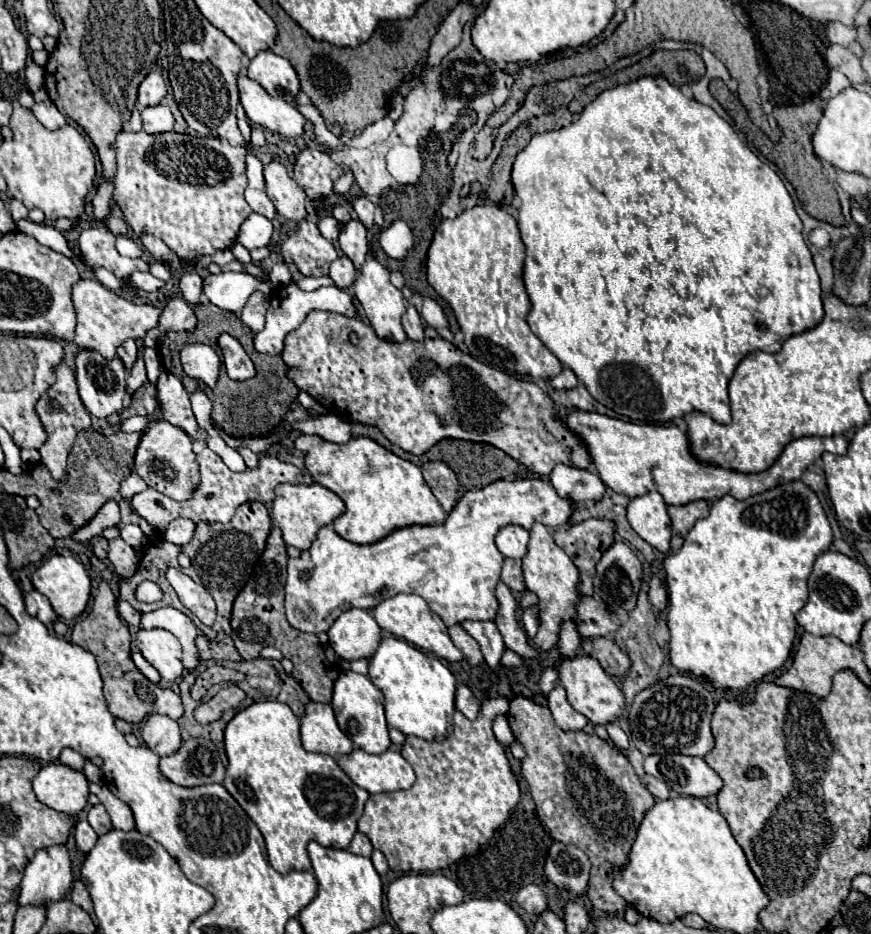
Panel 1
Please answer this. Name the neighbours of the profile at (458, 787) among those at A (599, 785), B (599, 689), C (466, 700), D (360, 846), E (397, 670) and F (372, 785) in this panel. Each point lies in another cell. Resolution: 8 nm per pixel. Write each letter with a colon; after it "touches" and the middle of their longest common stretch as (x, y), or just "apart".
A: touches (508, 700)
B: apart
C: touches (468, 718)
D: touches (367, 838)
E: touches (434, 740)
F: touches (401, 789)

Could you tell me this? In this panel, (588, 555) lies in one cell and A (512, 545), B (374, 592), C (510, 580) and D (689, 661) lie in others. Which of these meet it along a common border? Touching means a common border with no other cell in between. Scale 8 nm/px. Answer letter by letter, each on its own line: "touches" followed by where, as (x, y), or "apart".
A: apart
B: touches (561, 526)
C: apart
D: apart

